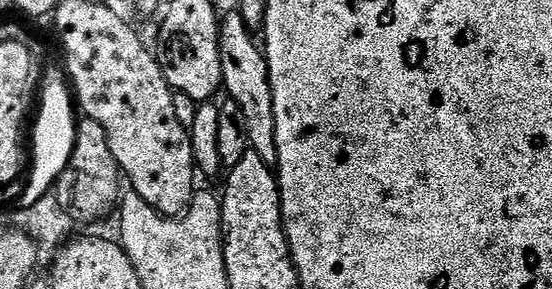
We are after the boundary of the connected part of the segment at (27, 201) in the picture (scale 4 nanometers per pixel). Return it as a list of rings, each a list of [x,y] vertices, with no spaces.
[[[60,66],[44,70],[41,85],[39,95],[41,107],[33,129],[33,167],[25,193],[17,203],[19,209],[27,209],[35,205],[41,196],[52,190],[52,187],[58,182],[61,172],[70,166],[72,151],[75,148],[77,115],[64,70]]]

